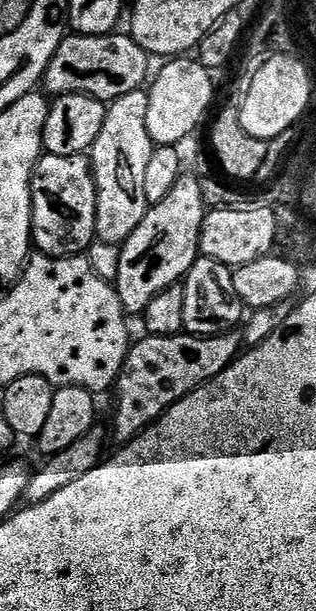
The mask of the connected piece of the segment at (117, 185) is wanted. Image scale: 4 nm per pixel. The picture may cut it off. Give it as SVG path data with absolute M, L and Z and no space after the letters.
M139 90L109 101L100 138L96 138L88 153L98 190L96 230L101 243L121 246L132 230L140 226L148 207L144 198L144 177L155 147L153 138L148 134L147 93Z

